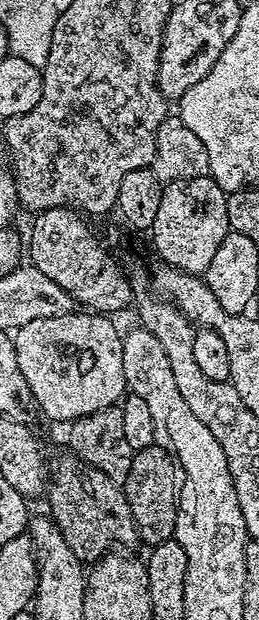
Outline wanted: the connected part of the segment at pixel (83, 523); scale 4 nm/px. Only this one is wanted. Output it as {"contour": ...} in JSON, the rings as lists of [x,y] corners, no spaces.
{"contour":[[[73,455],[65,456],[55,465],[53,462],[52,472],[48,477],[48,513],[64,535],[64,543],[72,547],[72,555],[76,555],[83,563],[93,563],[115,547],[122,547],[118,545],[137,542],[138,528],[132,519],[132,507],[128,507],[125,488],[112,483],[112,479],[104,475],[104,471],[90,469],[90,489],[86,489],[86,481],[82,478],[83,463]]]}

